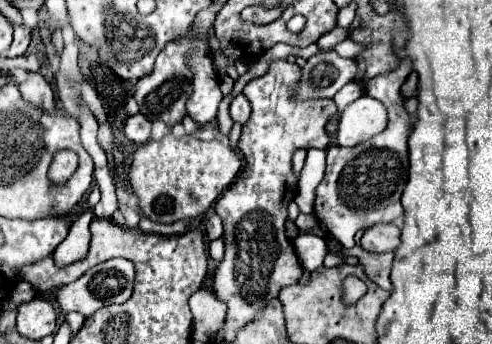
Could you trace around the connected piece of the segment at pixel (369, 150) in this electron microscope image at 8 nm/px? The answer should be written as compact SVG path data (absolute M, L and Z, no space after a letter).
M400 59L398 69L390 73L380 73L364 85L366 95L382 101L388 109L390 121L386 131L356 147L330 145L326 149L326 175L316 191L314 215L320 219L320 223L324 223L328 233L344 247L354 247L354 235L358 229L372 227L376 223L392 223L404 213L400 197L408 181L408 135L412 123L404 109L404 97L400 93L400 87L410 75L410 71L410 59Z

